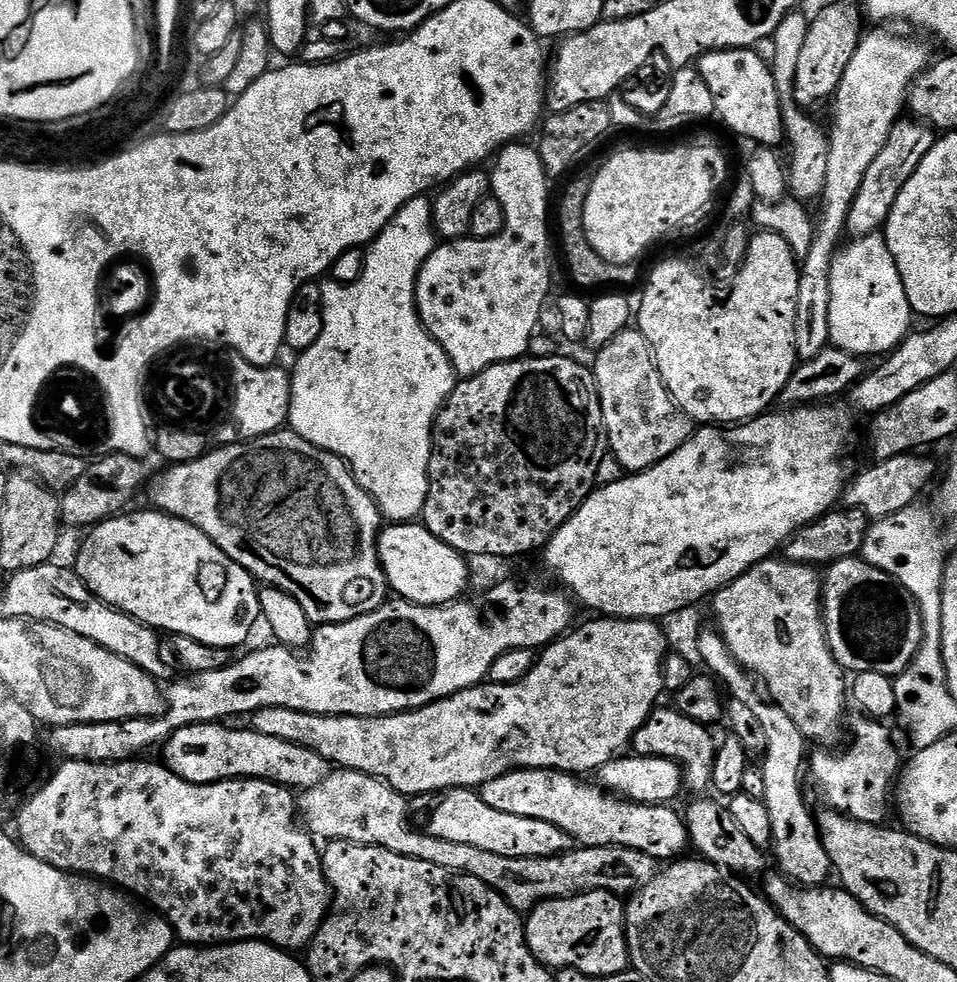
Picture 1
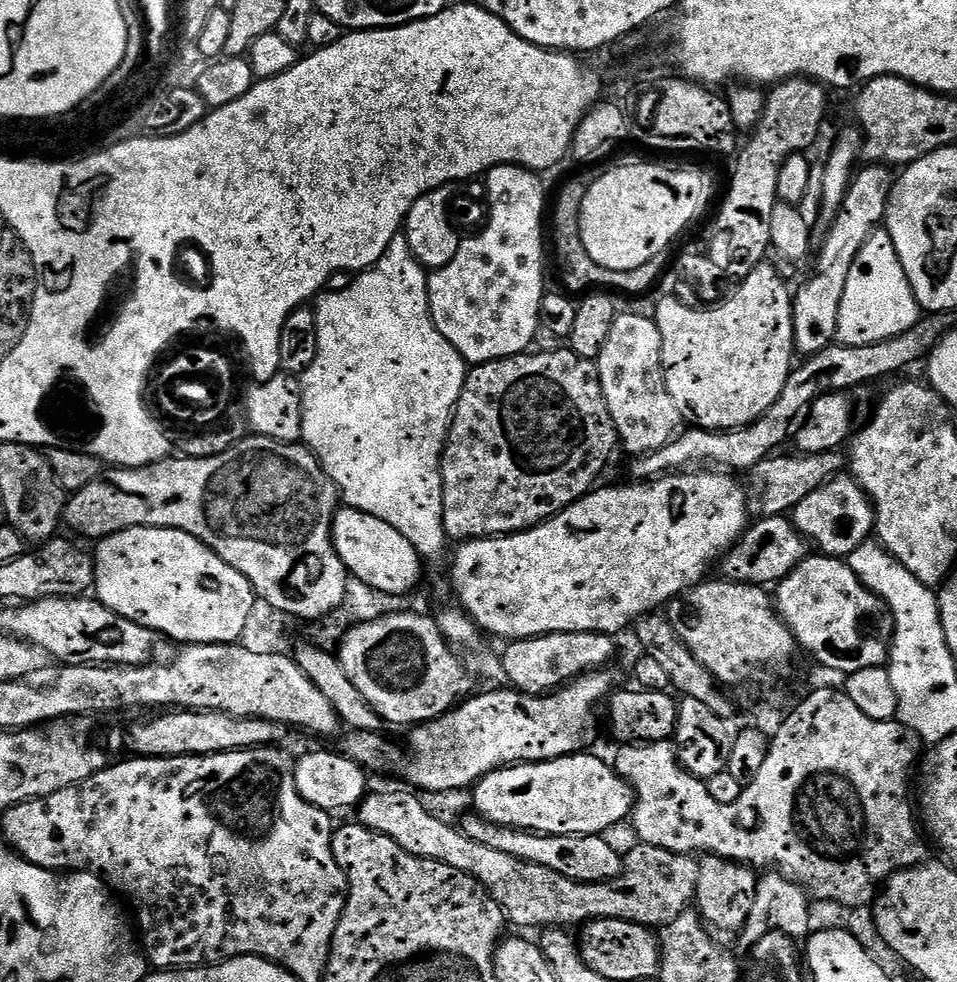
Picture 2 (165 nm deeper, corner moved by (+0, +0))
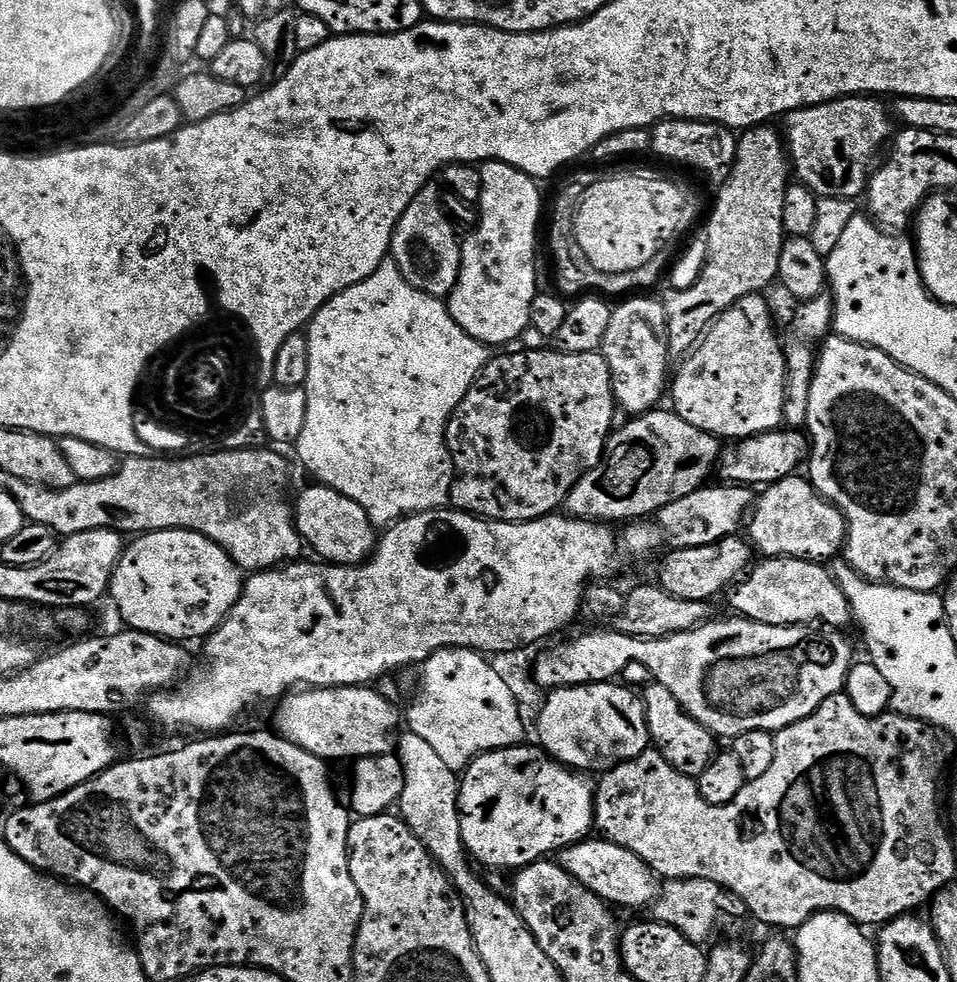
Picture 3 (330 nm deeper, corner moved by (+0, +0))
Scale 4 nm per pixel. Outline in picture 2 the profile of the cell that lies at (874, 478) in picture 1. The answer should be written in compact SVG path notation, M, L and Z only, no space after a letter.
M841 474L814 490L814 494L802 498L802 502L792 509L790 519L807 540L820 547L817 549L823 555L846 558L854 554L858 546L869 543L876 526L876 509L860 489L859 482L851 475Z

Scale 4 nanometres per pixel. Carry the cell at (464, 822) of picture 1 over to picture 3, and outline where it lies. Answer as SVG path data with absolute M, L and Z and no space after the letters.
M585 838L571 844L569 848L561 848L558 862L574 877L586 890L590 890L609 906L620 908L644 908L655 904L662 887L651 866L642 862L634 850L626 850L626 846L618 846L614 842L603 838Z

